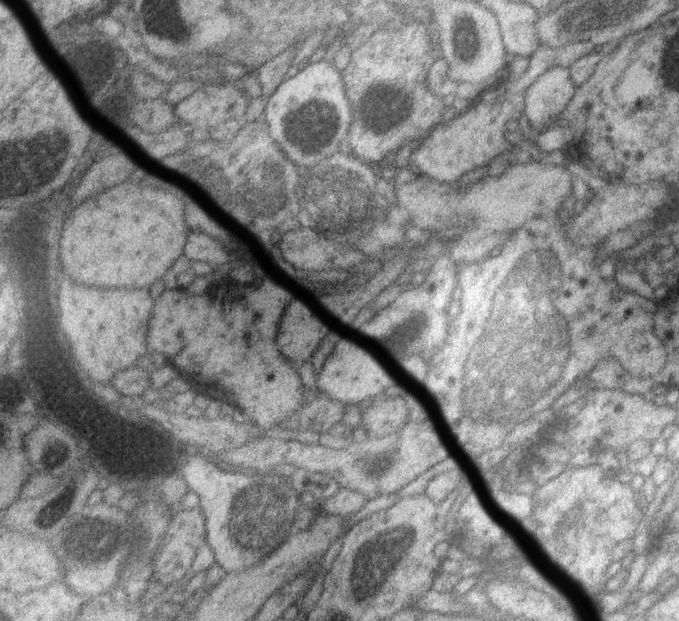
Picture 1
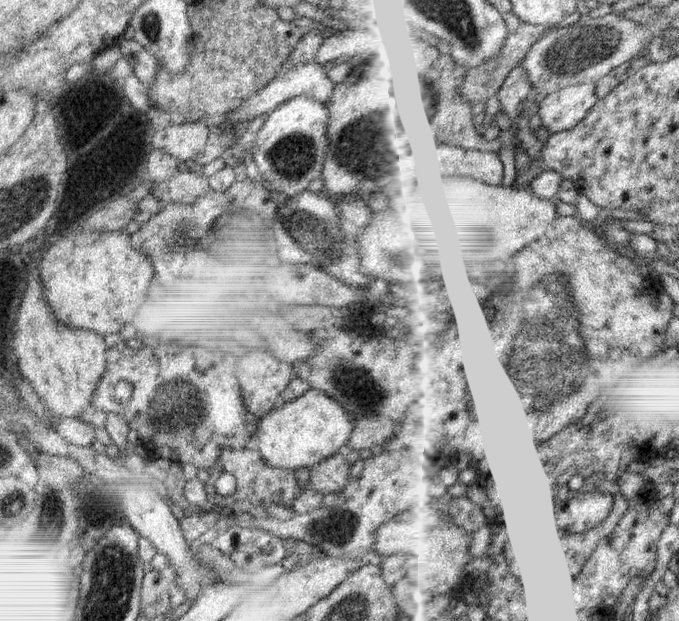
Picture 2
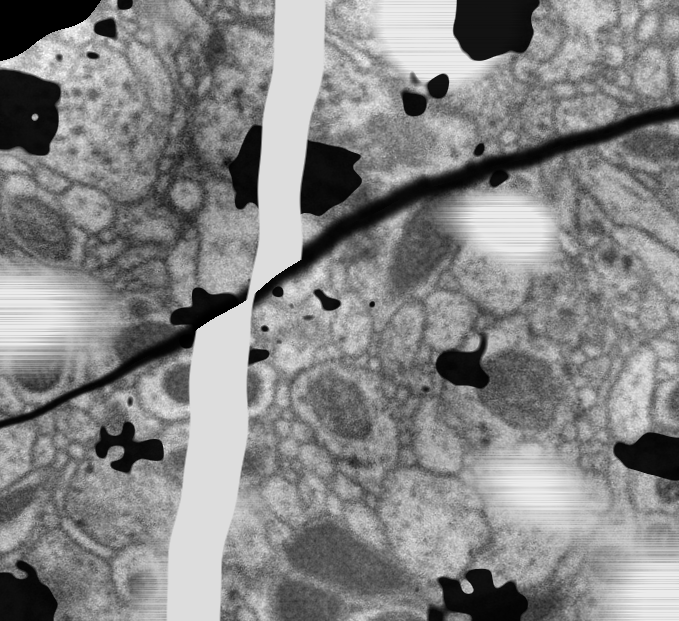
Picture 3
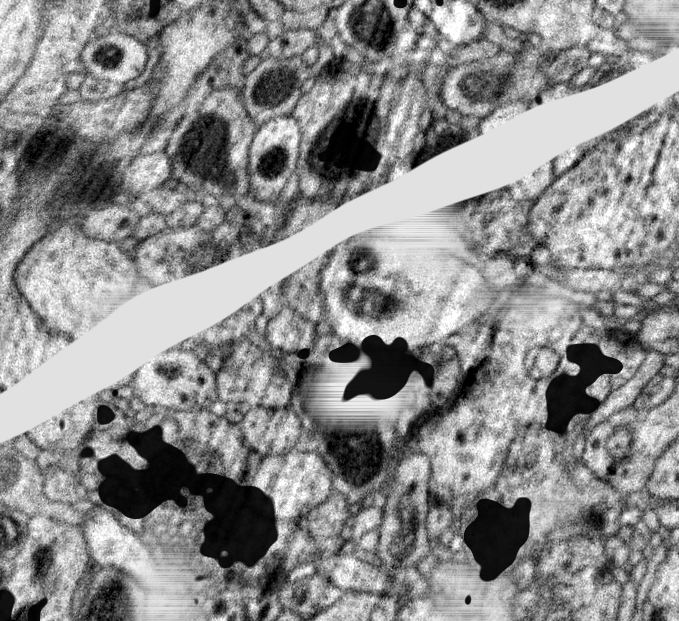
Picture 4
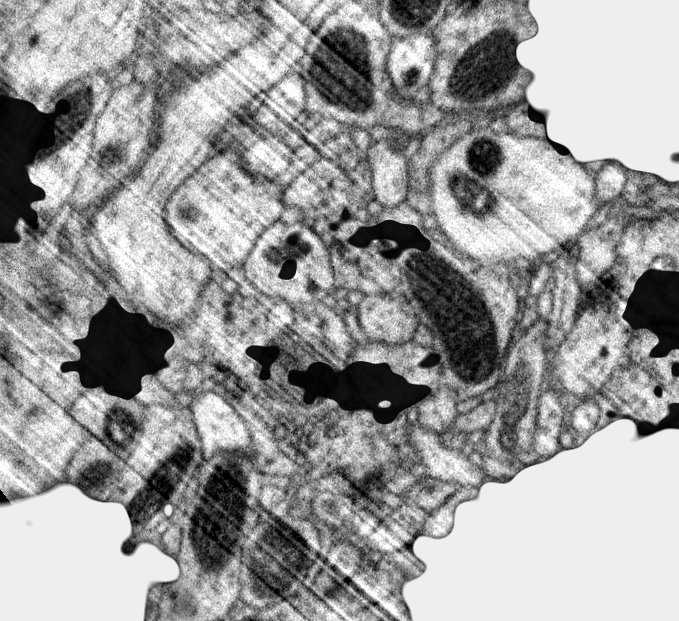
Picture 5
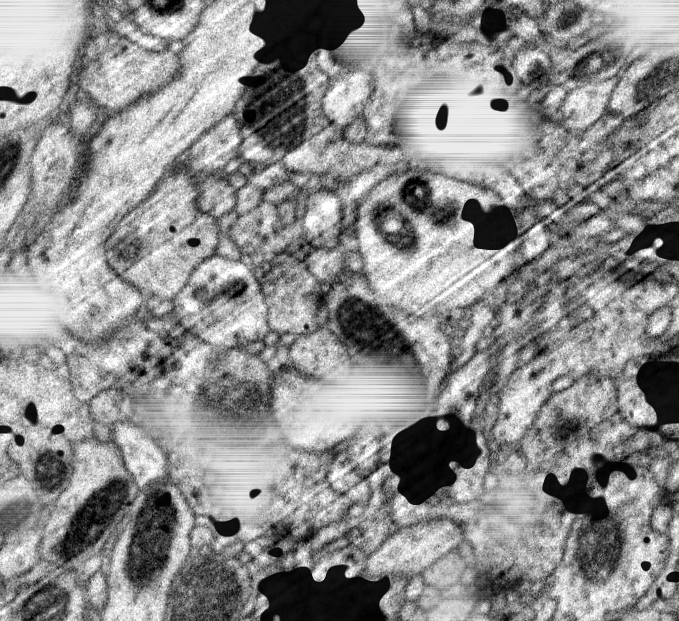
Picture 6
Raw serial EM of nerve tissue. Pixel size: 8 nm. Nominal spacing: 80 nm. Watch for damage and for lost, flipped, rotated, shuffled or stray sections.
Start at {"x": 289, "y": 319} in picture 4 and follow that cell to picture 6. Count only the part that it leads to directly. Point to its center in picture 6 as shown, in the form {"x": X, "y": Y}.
{"x": 327, "y": 265}

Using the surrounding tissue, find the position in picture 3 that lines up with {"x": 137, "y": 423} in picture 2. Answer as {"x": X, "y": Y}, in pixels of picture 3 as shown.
{"x": 552, "y": 425}

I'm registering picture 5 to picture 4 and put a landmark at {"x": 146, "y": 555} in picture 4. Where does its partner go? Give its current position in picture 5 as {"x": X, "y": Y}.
{"x": 262, "y": 449}

